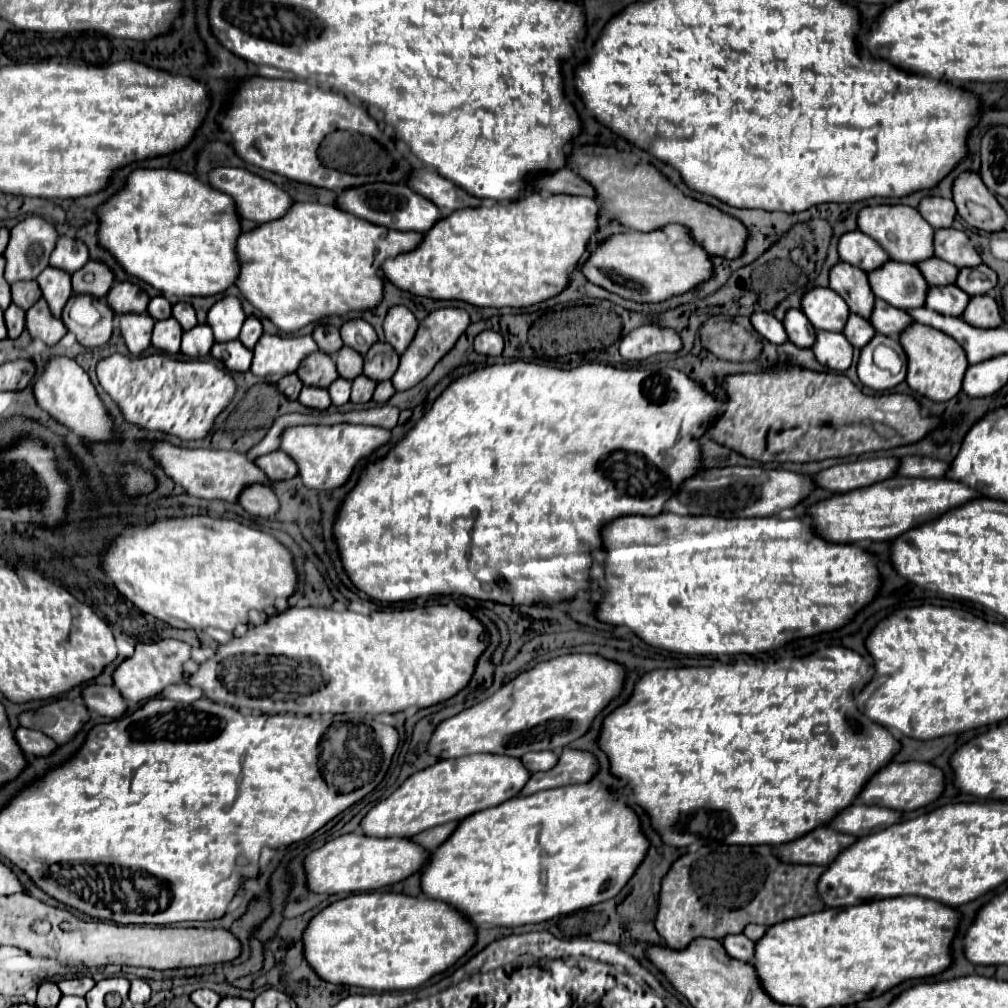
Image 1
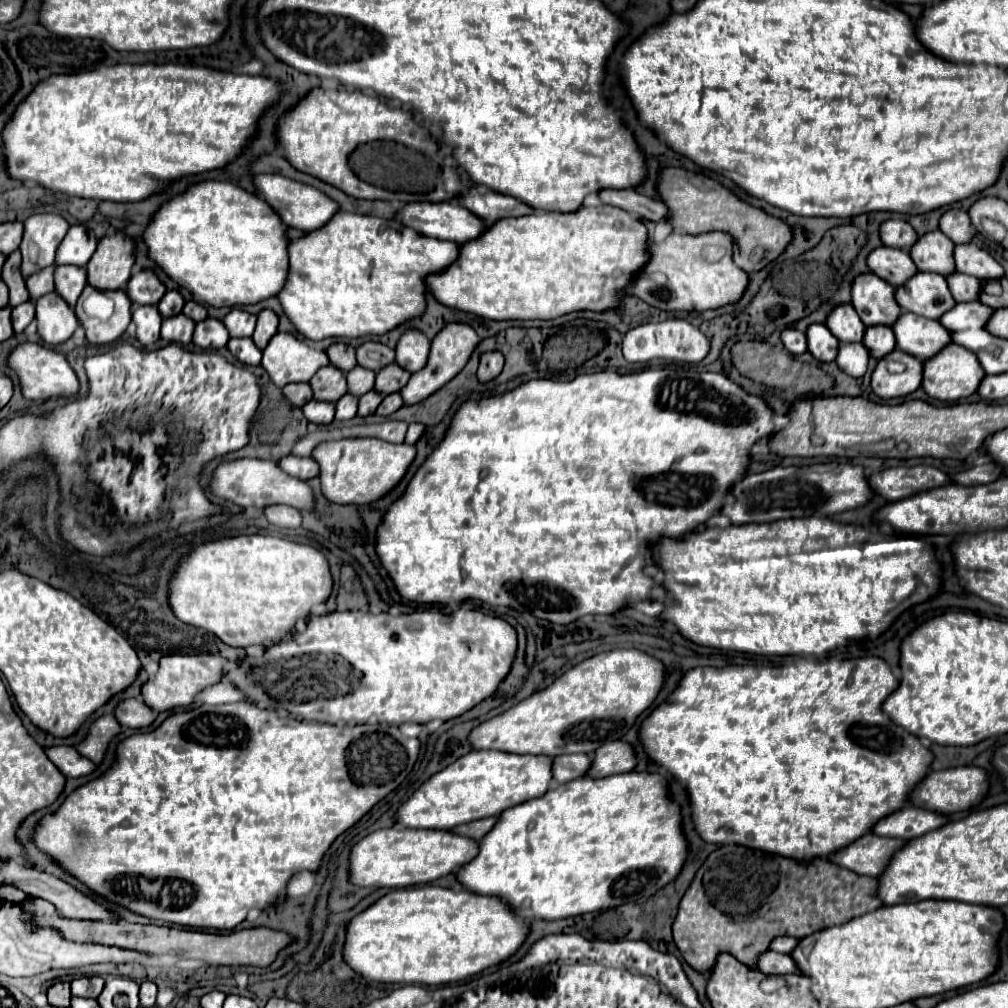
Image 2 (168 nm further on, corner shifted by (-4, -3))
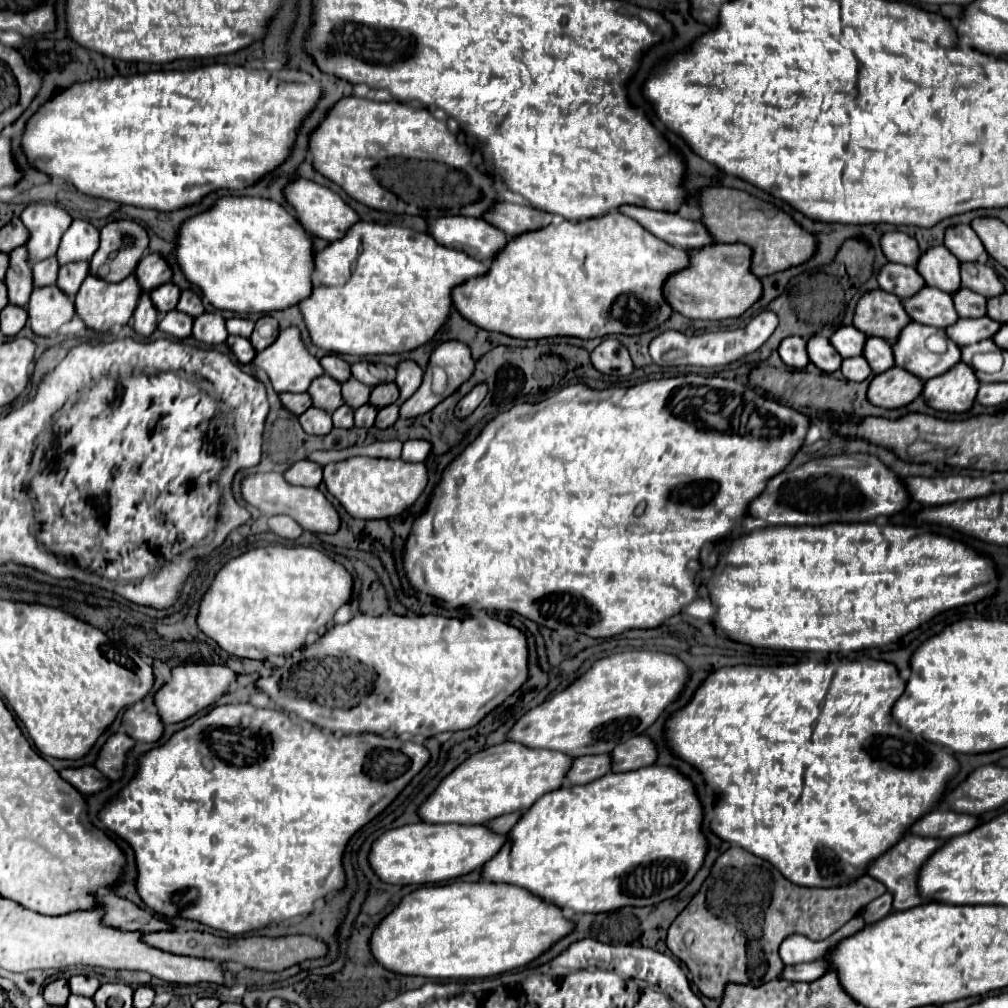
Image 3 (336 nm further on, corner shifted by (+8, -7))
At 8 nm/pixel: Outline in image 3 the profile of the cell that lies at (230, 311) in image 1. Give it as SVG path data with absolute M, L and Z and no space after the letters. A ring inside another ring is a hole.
M233 317L227 321L227 331L229 335L241 335L241 337L249 337L253 331L255 323L251 319L243 319L243 317Z

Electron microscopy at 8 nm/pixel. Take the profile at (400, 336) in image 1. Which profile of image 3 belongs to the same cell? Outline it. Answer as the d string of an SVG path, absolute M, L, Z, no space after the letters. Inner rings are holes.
M403 361L397 367L397 379L395 379L401 391L401 401L407 401L419 389L421 381L423 381L423 371L419 369L419 365L413 361Z

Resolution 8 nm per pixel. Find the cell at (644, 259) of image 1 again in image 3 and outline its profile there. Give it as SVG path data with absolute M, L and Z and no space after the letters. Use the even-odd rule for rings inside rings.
M717 243L699 251L689 251L689 255L691 265L671 275L665 283L665 297L677 313L689 319L721 321L729 317L741 317L753 303L761 299L763 295L761 277L753 275L749 269L753 251L747 245Z

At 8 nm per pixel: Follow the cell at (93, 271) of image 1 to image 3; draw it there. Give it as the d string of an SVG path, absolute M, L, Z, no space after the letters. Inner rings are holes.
M131 219L107 223L101 229L101 245L91 259L91 273L105 281L123 281L149 249L149 233ZM111 255L115 257L111 259Z

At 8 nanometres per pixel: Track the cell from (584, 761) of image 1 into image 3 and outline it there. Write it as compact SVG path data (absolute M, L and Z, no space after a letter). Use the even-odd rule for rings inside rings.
M637 735L613 751L613 771L635 771L647 765L653 765L657 761L657 745L647 735Z

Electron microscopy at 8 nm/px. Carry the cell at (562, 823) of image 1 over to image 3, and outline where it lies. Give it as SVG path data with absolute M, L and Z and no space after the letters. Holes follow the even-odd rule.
M651 765L651 767L641 767L637 771L627 771L627 773L607 773L601 779L595 779L587 785L567 785L557 791L545 793L541 799L537 799L535 805L523 813L521 821L513 827L513 831L507 833L509 841L501 847L501 851L491 861L485 863L483 877L485 877L485 881L493 881L493 883L513 883L513 885L525 887L531 893L543 897L545 901L559 905L561 909L569 907L569 911L573 911L573 913L603 913L603 911L615 911L621 907L657 905L665 899L677 897L703 867L709 843L707 843L707 837L703 835L701 827L703 827L703 807L697 797L695 785L689 777L681 775L675 767Z

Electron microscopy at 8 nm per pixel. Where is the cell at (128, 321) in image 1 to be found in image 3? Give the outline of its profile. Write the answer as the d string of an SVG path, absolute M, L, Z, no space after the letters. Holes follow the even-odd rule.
M145 293L143 297L141 297L141 301L139 301L139 305L137 305L137 309L135 309L135 331L137 331L137 335L141 335L141 337L149 337L155 329L157 329L157 309L155 309L155 305L153 305L153 301L151 301L151 297L149 297L149 293Z

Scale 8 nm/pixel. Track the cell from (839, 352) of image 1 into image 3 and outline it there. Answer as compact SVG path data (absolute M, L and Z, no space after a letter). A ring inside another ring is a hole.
M851 357L851 359L843 359L841 373L849 381L865 381L871 375L871 367L865 361L865 357Z

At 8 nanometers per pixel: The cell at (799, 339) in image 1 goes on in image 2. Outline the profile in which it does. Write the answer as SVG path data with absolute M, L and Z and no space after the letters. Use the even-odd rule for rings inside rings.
M813 323L807 327L807 347L809 353L817 359L817 361L833 361L837 357L837 349L839 349L839 341L831 335L831 331L825 325Z

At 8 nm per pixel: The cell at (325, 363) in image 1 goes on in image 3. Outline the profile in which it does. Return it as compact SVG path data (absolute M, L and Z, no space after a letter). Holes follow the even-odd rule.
M321 375L317 377L309 391L307 391L313 399L313 405L323 409L323 411L329 411L333 413L335 409L339 409L343 405L343 397L341 397L341 383L335 381L333 377L329 375Z

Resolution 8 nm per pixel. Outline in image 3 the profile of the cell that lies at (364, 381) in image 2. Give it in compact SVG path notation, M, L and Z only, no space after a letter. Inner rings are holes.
M351 377L347 383L343 383L343 399L353 409L359 409L361 405L369 403L369 393L371 393L371 389L367 385L359 383L355 377Z

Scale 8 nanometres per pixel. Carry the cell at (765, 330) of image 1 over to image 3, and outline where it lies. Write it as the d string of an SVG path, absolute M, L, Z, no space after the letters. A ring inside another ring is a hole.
M787 337L779 345L779 355L785 361L785 365L793 369L805 369L809 365L805 341L801 337Z

